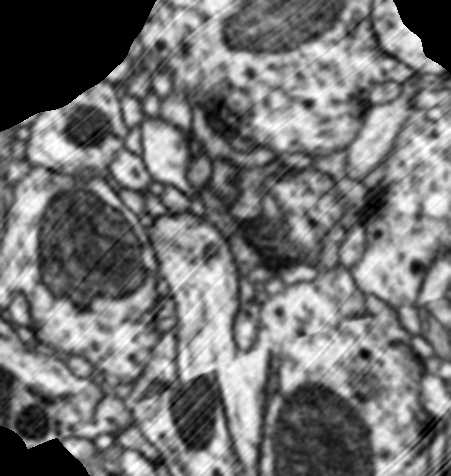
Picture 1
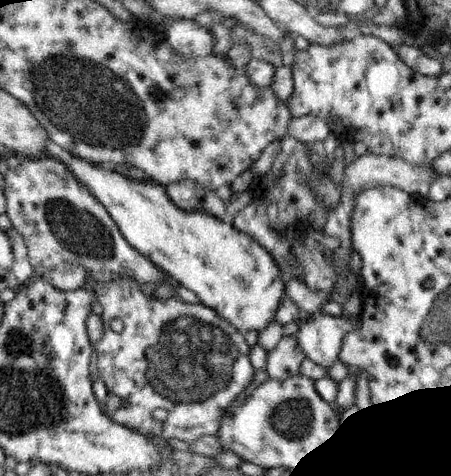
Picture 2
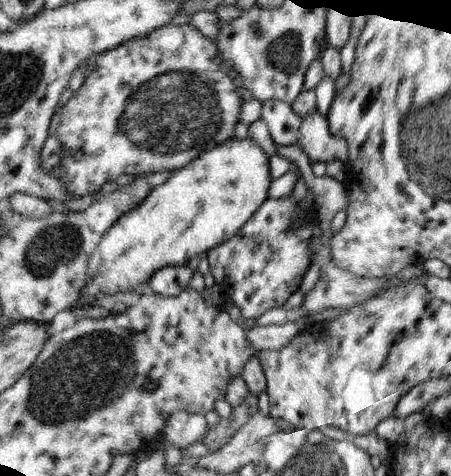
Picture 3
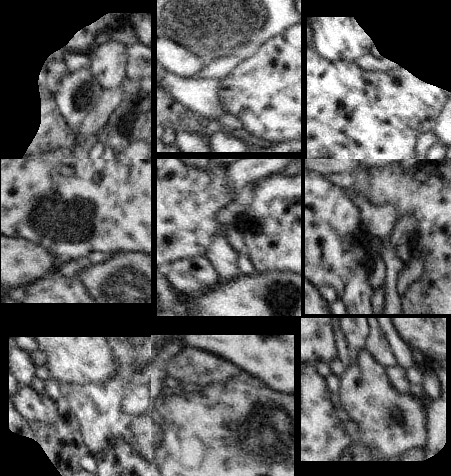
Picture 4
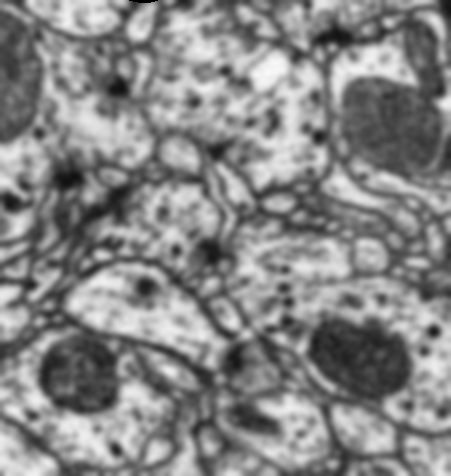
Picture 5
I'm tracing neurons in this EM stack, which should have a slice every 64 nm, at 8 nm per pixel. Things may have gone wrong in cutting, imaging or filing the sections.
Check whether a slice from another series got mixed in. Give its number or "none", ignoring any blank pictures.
none

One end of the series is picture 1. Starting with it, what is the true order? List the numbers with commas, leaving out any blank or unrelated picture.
1, 2, 3, 5, 4

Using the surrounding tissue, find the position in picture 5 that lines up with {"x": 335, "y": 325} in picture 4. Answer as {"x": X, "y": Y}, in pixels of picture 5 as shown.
{"x": 66, "y": 279}

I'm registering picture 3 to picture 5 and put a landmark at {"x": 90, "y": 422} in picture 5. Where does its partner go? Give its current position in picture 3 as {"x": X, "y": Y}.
{"x": 121, "y": 99}

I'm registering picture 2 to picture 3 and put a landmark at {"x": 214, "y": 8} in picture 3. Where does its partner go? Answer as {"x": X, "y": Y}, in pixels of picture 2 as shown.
{"x": 224, "y": 462}

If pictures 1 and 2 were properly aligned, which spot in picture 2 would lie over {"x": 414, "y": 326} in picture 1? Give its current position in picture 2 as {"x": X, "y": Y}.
{"x": 259, "y": 65}

